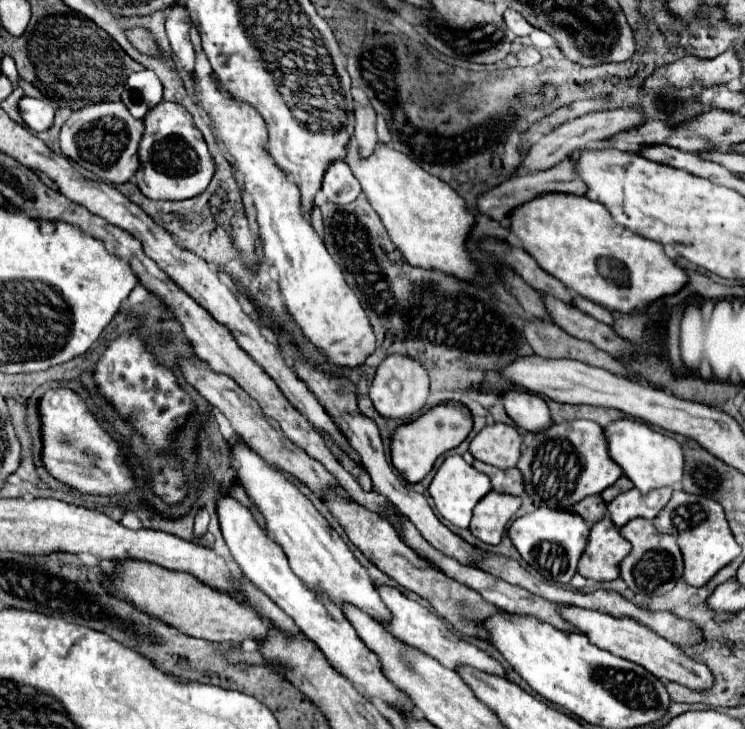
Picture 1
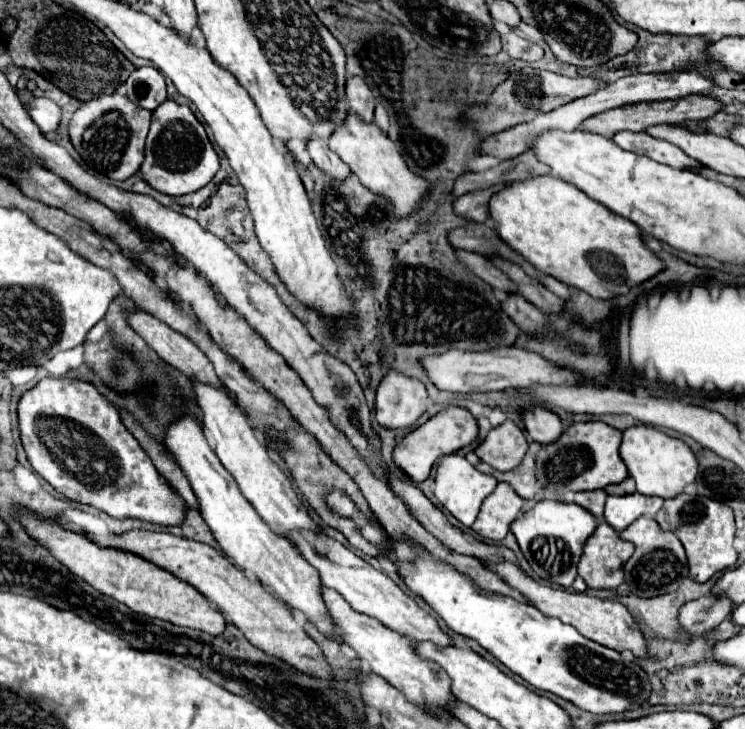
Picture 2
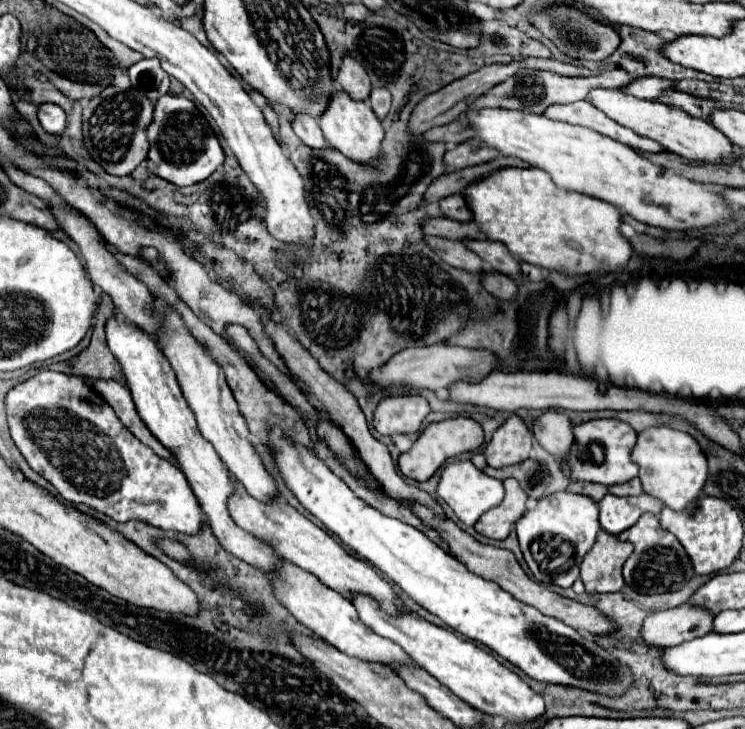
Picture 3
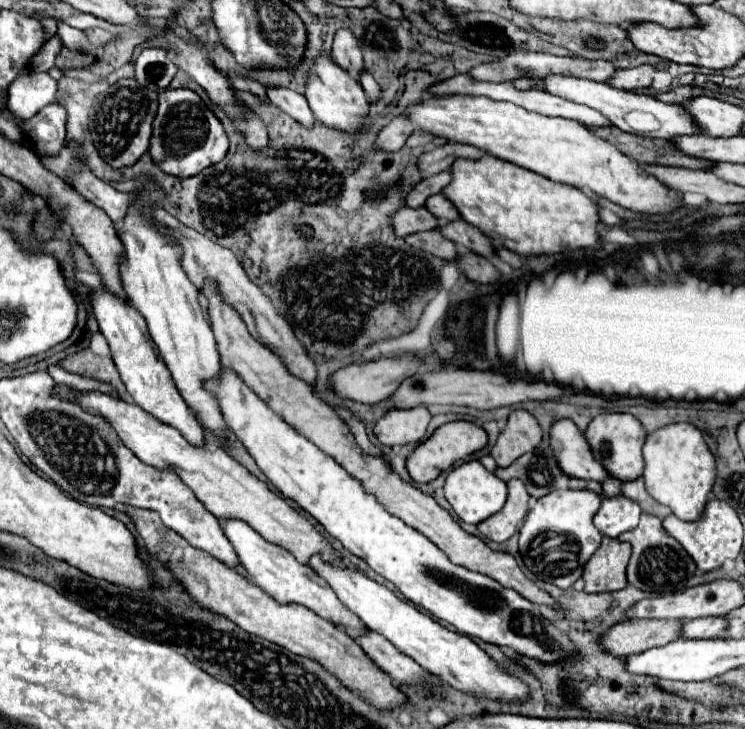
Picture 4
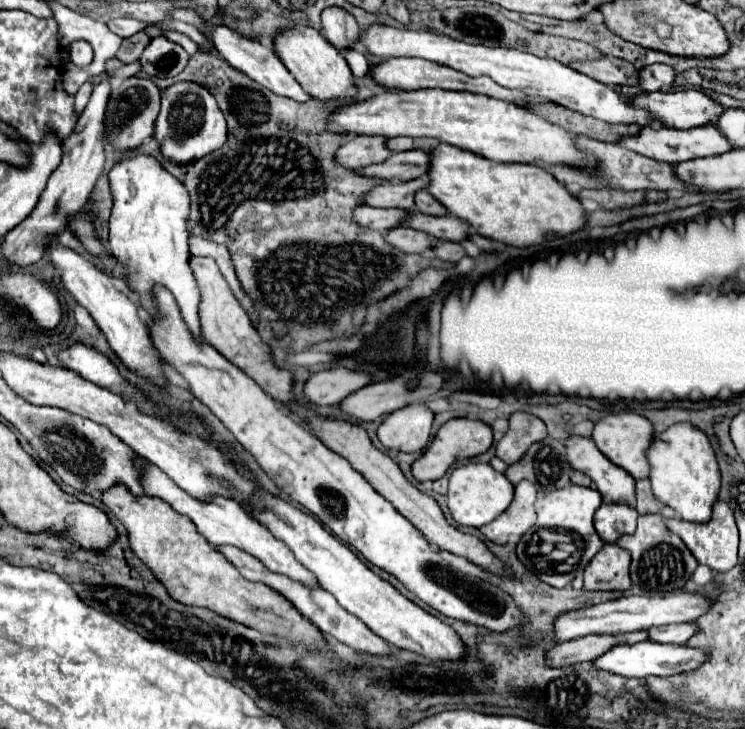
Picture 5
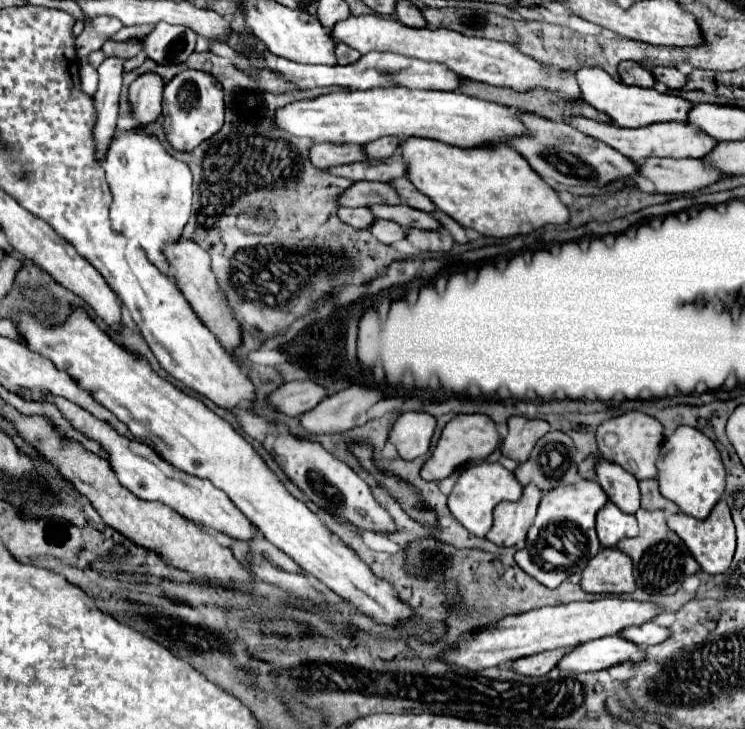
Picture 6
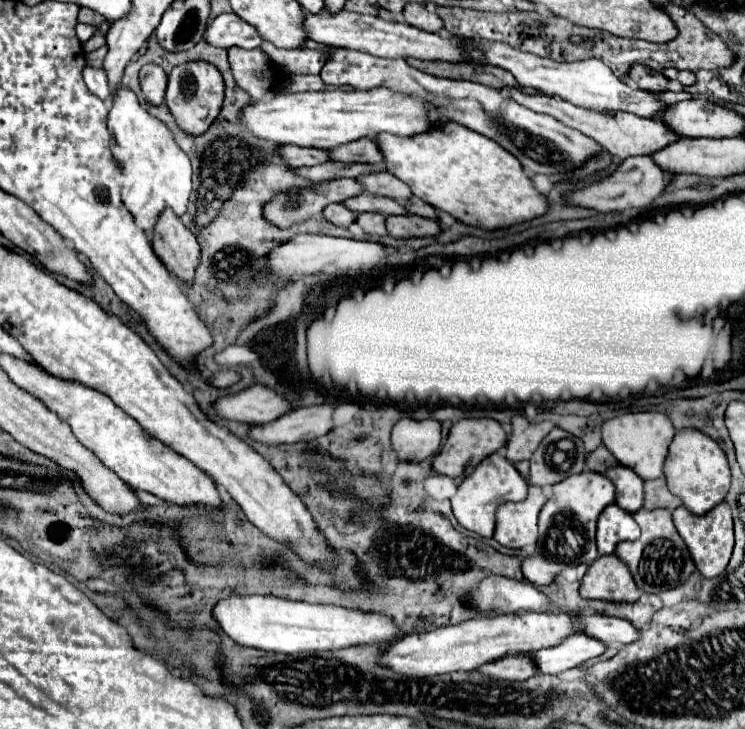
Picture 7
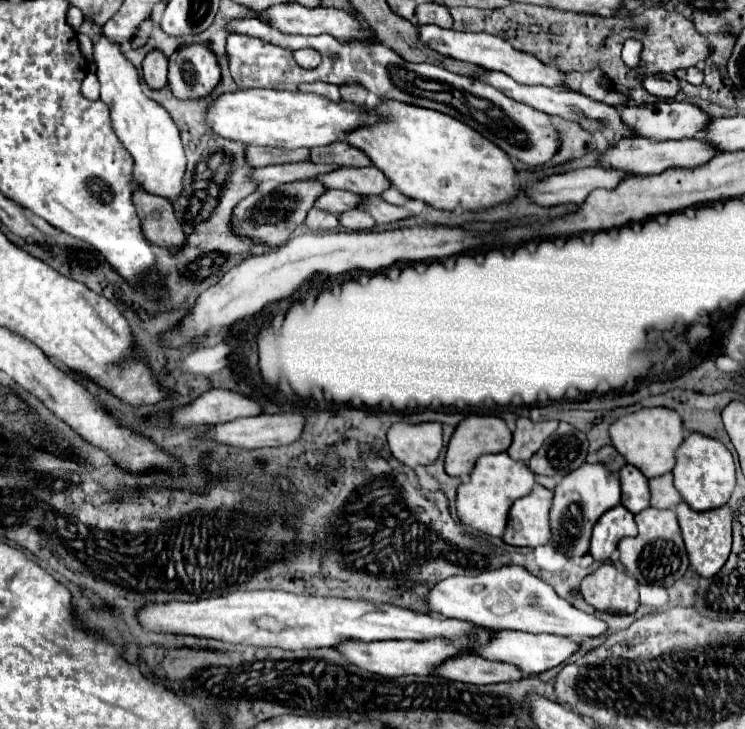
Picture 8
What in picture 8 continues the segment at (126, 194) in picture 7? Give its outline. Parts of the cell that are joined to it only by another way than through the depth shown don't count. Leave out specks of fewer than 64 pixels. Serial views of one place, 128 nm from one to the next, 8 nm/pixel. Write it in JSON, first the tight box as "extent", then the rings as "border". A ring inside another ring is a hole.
{"extent":[94,34,186,202],"border":[[[104,34],[98,42],[94,42],[94,60],[98,66],[96,74],[102,84],[102,102],[110,108],[112,128],[122,146],[134,158],[132,184],[146,190],[148,194],[156,194],[166,198],[168,202],[176,202],[182,192],[186,156],[174,120],[164,108],[160,108],[160,104],[144,96],[136,68],[124,58],[120,46],[112,44]]]}

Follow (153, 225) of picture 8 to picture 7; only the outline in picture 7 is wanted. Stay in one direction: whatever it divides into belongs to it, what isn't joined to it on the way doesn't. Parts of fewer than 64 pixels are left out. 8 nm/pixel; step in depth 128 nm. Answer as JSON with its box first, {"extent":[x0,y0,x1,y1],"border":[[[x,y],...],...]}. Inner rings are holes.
{"extent":[152,208,200,286],"border":[[[166,208],[158,218],[152,248],[172,276],[192,286],[194,272],[200,264],[200,244],[170,208]]]}

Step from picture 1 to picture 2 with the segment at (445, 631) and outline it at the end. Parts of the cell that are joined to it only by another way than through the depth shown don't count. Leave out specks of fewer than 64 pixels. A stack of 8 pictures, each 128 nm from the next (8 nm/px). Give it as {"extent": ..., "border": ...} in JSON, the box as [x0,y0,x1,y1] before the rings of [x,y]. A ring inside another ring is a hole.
{"extent":[292,532,454,646],"border":[[[296,532],[292,538],[294,538],[296,546],[300,548],[302,556],[320,572],[322,584],[326,588],[340,592],[356,612],[368,614],[368,616],[380,620],[384,626],[388,626],[388,628],[392,628],[392,630],[396,630],[396,632],[400,632],[416,642],[430,640],[438,646],[454,646],[450,636],[438,626],[436,618],[432,618],[426,610],[422,610],[414,602],[414,598],[410,598],[386,574],[374,570],[368,562],[358,558],[354,552],[350,552],[340,542],[336,542],[334,538],[328,538],[328,536],[314,534],[314,532]]]}

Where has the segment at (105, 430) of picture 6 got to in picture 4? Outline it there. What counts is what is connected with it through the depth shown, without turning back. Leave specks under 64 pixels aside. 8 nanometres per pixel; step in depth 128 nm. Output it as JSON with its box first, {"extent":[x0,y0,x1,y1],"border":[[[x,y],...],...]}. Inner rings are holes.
{"extent":[224,520,368,640],"border":[[[226,520],[224,532],[228,536],[228,540],[232,542],[238,560],[242,562],[242,566],[248,570],[248,574],[252,576],[254,584],[260,586],[266,594],[270,594],[276,602],[280,604],[300,604],[312,612],[316,612],[320,618],[338,624],[346,630],[346,634],[356,640],[360,638],[364,632],[368,632],[368,628],[362,624],[362,620],[350,612],[336,596],[336,592],[330,588],[330,584],[320,578],[312,568],[302,566],[290,552],[286,552],[284,548],[266,542],[262,536],[258,536],[248,524],[244,524],[242,520]]]}

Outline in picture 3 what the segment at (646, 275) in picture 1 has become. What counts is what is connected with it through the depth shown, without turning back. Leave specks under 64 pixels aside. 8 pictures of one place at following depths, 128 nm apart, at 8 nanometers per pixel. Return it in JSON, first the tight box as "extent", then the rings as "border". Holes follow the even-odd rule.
{"extent":[464,168,632,276],"border":[[[502,168],[492,176],[468,186],[464,194],[474,214],[474,222],[480,226],[480,230],[490,240],[504,242],[510,254],[514,254],[522,262],[562,272],[566,276],[584,276],[584,274],[606,276],[624,272],[628,266],[632,246],[620,232],[622,212],[612,204],[596,200],[592,196],[560,190],[552,182],[552,178],[540,168]]]}

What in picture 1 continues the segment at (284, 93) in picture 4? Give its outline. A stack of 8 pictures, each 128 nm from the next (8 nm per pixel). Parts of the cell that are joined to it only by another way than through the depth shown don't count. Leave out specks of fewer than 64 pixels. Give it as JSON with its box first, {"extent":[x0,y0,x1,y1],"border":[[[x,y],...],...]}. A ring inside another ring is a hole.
{"extent":[322,162,360,204],"border":[[[334,162],[330,164],[328,172],[324,174],[322,182],[322,194],[332,204],[350,204],[360,194],[360,182],[352,174],[350,166],[346,162]]]}

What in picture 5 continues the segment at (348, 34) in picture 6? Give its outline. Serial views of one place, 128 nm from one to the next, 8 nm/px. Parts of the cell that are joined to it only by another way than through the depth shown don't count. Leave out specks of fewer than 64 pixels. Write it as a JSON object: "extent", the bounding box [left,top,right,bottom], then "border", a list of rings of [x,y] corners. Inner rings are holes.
{"extent":[360,24,662,126],"border":[[[380,24],[370,26],[366,32],[360,34],[360,44],[372,52],[374,56],[414,56],[424,58],[442,66],[450,66],[454,70],[460,70],[468,76],[490,76],[496,84],[512,90],[522,90],[526,94],[536,94],[550,98],[552,102],[576,110],[580,114],[604,120],[608,124],[638,124],[638,126],[662,126],[658,118],[654,118],[650,112],[630,106],[630,100],[620,96],[614,88],[600,84],[556,60],[538,58],[520,50],[512,48],[488,48],[488,46],[474,46],[466,42],[452,40],[448,36],[426,32],[426,30],[398,30],[398,28],[386,28]]]}

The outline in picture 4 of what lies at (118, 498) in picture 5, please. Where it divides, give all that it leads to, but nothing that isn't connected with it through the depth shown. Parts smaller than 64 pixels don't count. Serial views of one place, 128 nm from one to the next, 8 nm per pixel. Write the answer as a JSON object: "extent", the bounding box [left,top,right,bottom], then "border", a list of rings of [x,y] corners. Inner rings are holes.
{"extent":[130,508,406,710],"border":[[[130,508],[130,516],[136,522],[138,534],[142,536],[148,552],[162,560],[180,578],[180,582],[186,586],[186,590],[198,604],[210,608],[216,614],[224,614],[248,634],[274,642],[290,650],[292,654],[320,662],[328,672],[332,672],[340,682],[344,682],[348,690],[352,690],[354,694],[364,698],[364,702],[378,710],[394,710],[406,704],[406,696],[400,686],[380,666],[376,666],[354,640],[350,640],[344,632],[336,630],[330,622],[322,620],[304,606],[278,604],[256,584],[250,584],[248,578],[240,576],[236,570],[230,570],[214,556],[208,556],[208,552],[192,548],[192,544],[188,544],[182,536],[168,530],[156,512]]]}

